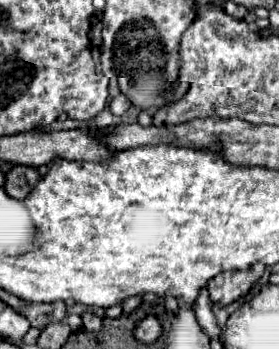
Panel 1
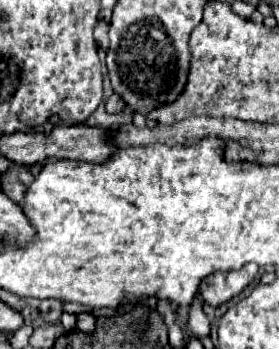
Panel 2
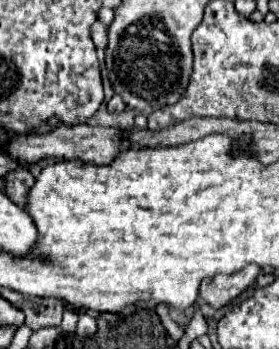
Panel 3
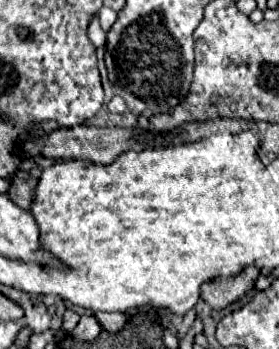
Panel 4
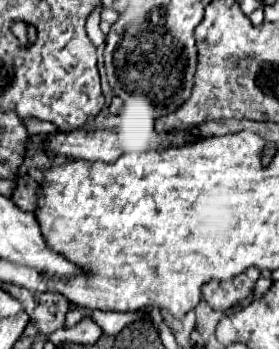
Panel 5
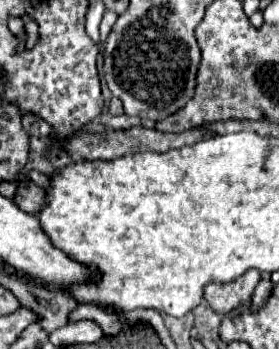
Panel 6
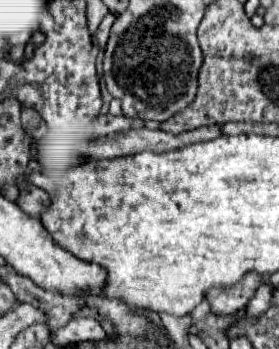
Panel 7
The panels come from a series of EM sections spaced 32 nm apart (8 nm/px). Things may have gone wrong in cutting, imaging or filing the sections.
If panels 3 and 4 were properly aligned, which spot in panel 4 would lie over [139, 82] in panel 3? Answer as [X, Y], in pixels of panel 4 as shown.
[139, 82]

